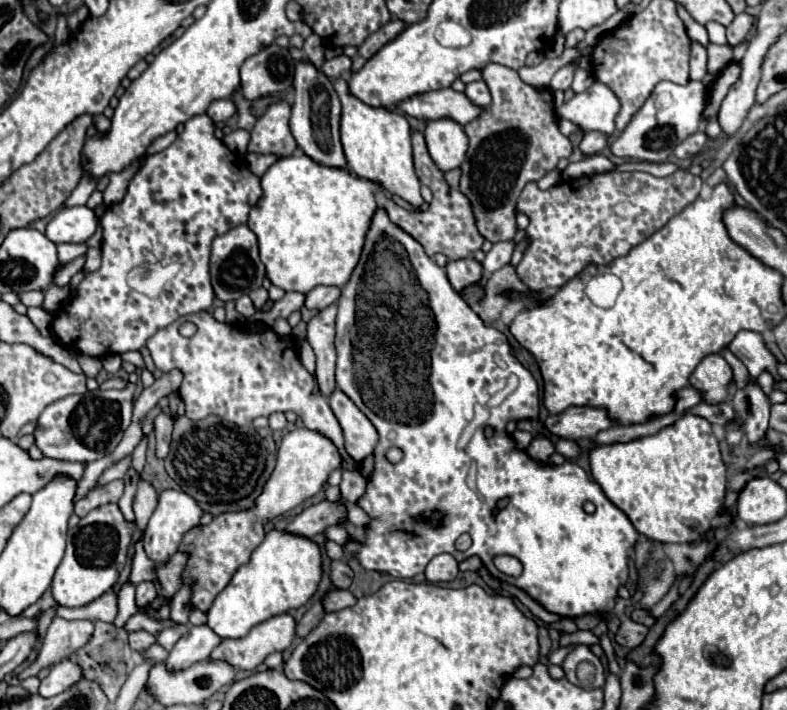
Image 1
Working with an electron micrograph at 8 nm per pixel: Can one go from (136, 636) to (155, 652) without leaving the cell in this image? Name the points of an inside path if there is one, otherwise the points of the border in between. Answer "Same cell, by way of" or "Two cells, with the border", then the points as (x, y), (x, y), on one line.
Two cells, with the border (136, 654), (139, 651), (148, 649), (153, 643), (156, 642)

